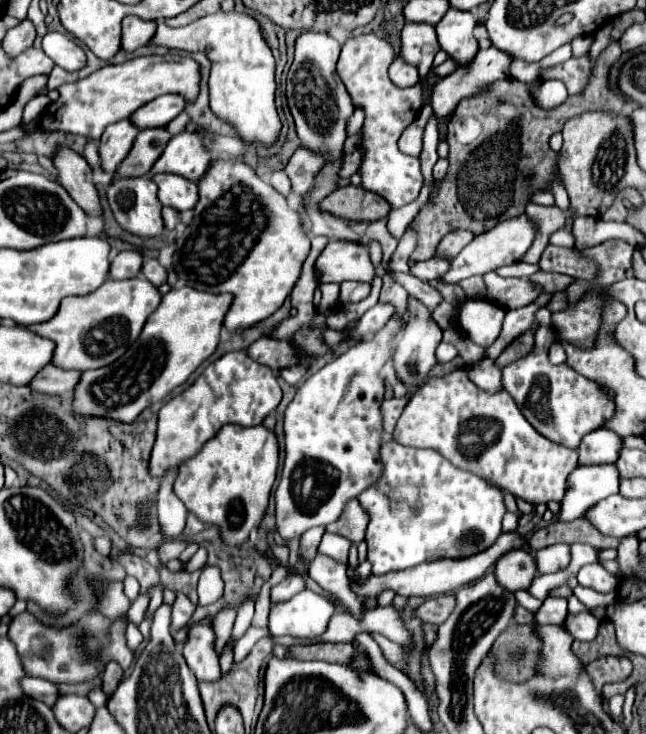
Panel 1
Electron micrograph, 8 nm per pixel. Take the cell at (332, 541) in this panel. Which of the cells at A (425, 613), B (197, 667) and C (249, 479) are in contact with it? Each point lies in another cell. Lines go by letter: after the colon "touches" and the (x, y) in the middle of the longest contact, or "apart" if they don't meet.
A: apart
B: apart
C: apart

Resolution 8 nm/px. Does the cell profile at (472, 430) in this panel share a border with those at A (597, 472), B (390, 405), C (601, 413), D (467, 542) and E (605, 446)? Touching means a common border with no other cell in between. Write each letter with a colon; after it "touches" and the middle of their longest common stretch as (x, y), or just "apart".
A: touches (566, 482)
B: touches (402, 412)
C: touches (532, 424)
D: touches (440, 454)
E: touches (578, 457)

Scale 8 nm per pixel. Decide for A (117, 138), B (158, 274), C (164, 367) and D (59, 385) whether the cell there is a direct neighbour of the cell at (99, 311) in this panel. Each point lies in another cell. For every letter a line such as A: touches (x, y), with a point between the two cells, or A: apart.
A: apart
B: touches (149, 280)
C: touches (131, 344)
D: touches (66, 368)

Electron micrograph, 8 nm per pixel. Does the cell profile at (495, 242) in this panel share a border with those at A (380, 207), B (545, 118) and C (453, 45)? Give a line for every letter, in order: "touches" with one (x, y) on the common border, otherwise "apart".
A: apart
B: touches (499, 222)
C: apart

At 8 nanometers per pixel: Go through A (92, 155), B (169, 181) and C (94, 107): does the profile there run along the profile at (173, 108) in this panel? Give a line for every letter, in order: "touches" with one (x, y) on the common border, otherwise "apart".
A: apart
B: apart
C: touches (161, 96)

